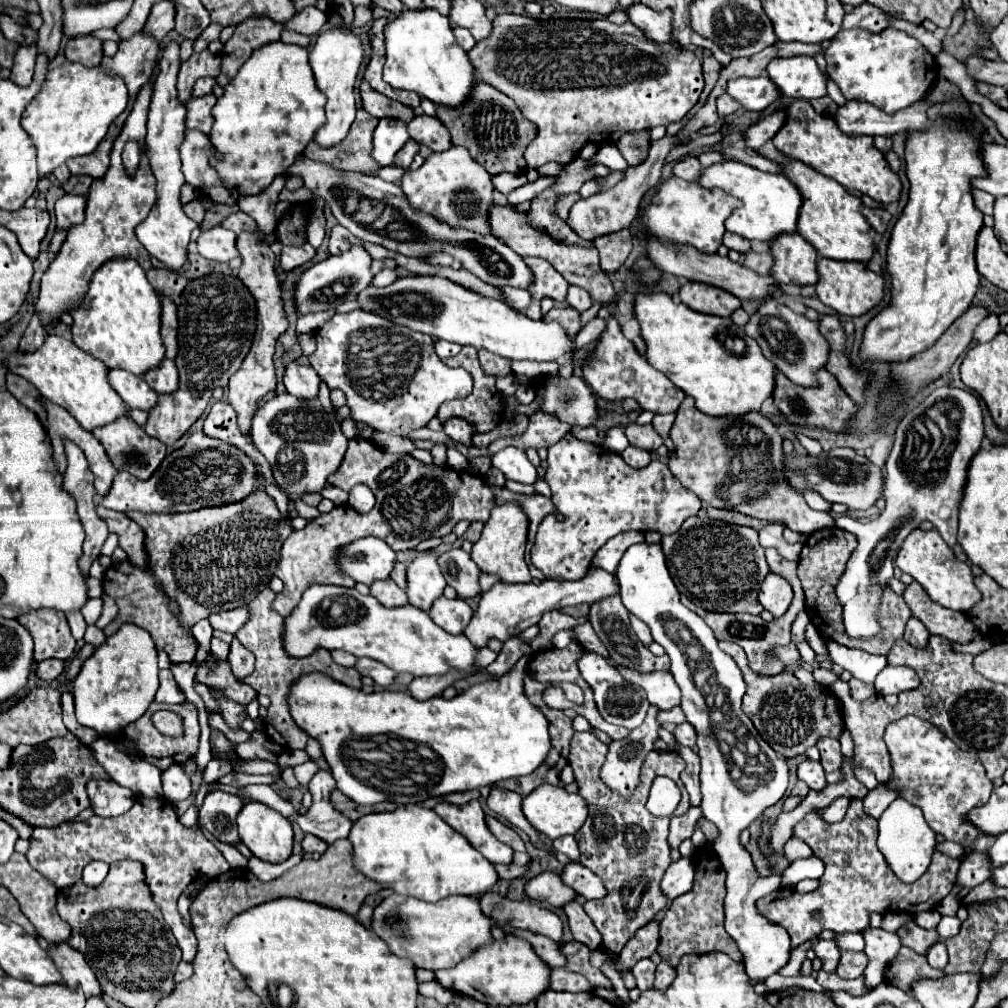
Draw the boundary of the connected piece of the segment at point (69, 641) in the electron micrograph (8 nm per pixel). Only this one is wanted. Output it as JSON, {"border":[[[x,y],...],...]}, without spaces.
{"border":[[[39,608],[17,618],[35,640],[35,662],[45,658],[71,658],[75,650],[75,638],[69,632],[67,620],[61,612]]]}

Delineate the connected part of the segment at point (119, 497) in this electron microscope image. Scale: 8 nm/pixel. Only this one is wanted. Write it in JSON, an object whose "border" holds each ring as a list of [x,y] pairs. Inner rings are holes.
{"border":[[[195,432],[187,438],[183,448],[165,456],[149,480],[137,480],[131,474],[119,472],[109,492],[99,498],[99,504],[119,512],[191,512],[247,498],[247,494],[259,488],[255,474],[253,460],[239,448]]]}

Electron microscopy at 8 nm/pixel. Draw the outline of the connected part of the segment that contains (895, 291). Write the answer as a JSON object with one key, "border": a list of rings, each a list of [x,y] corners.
{"border":[[[975,120],[973,130],[959,126],[945,126],[945,130],[925,130],[921,134],[907,134],[905,162],[907,178],[911,182],[909,202],[893,226],[887,246],[887,272],[891,278],[891,302],[865,326],[859,358],[861,362],[907,362],[913,356],[929,350],[939,336],[969,308],[977,286],[979,272],[975,268],[975,238],[983,226],[983,214],[973,206],[969,194],[971,178],[983,176],[985,170],[979,158],[979,138],[985,126]]]}

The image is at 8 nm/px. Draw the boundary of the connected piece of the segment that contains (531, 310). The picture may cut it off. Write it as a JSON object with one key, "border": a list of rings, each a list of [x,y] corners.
{"border":[[[525,258],[525,262],[537,274],[537,282],[533,282],[533,286],[529,288],[529,292],[533,294],[533,304],[527,308],[527,316],[541,318],[539,300],[545,298],[545,296],[549,296],[549,298],[553,298],[557,302],[565,302],[565,294],[567,294],[569,284],[567,284],[567,280],[547,260]]]}

